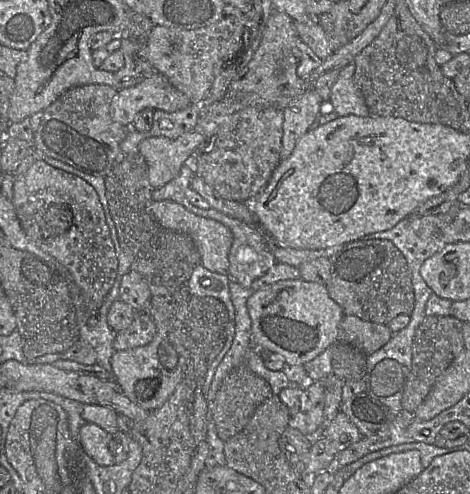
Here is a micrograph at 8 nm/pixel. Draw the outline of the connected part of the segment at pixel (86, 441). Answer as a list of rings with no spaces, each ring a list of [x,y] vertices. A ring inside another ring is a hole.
[[[87,422],[79,432],[79,443],[86,454],[100,466],[116,463],[115,454],[109,449],[111,434],[94,423]]]

